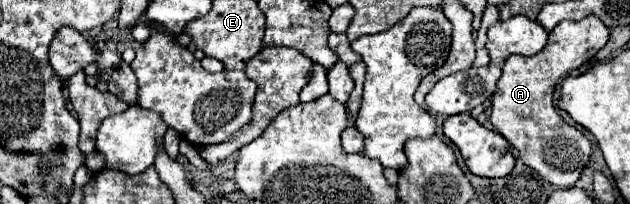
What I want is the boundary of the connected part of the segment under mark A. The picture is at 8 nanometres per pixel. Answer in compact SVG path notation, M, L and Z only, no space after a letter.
M588 16L580 22L560 22L550 40L536 56L512 54L502 68L498 88L492 96L490 122L510 146L520 152L524 164L536 170L544 180L558 188L572 188L582 170L590 162L590 140L574 126L570 126L554 108L554 88L572 70L588 62L608 42L610 30L596 18Z

